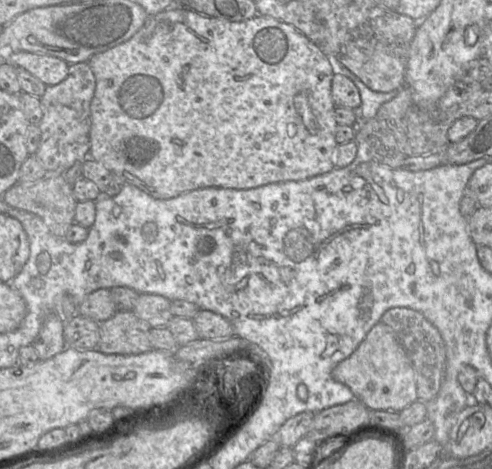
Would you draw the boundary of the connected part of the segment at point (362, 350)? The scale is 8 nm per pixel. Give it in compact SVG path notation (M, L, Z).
M378 322L357 349L332 371L334 380L345 384L355 399L370 410L401 412L418 400L413 366L391 327Z

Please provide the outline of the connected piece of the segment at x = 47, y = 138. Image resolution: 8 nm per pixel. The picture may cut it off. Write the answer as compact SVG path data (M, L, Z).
M87 62L70 64L67 77L59 84L47 86L40 98L42 119L38 125L41 140L36 157L48 174L64 173L76 162L89 158L91 113L96 79Z

